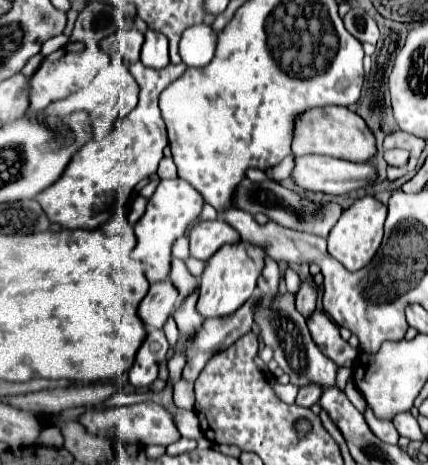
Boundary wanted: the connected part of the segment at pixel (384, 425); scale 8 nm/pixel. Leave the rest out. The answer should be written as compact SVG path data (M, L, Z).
M366 408L364 418L366 418L368 426L372 428L372 432L374 432L380 440L384 440L384 442L388 442L388 444L398 444L398 438L400 438L400 436L398 436L398 432L396 432L396 428L394 428L394 424L392 424L390 420L378 420L378 418L372 414L370 408Z

